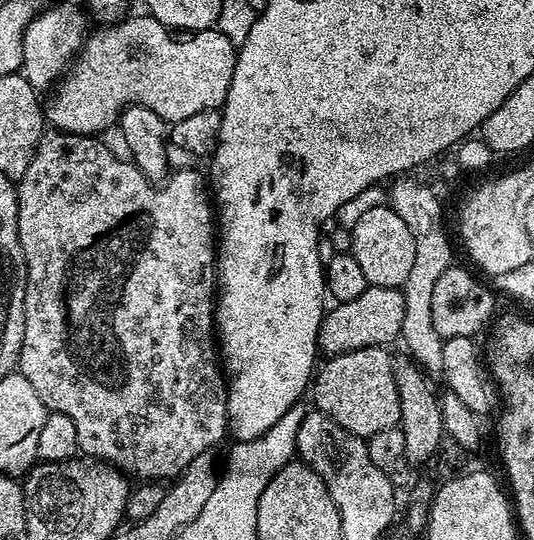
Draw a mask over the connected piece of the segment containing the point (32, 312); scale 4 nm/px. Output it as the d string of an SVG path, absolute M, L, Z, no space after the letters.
M47 130L37 142L29 170L17 181L17 234L27 267L25 326L17 370L29 378L48 412L69 414L69 418L73 418L79 452L84 457L102 460L128 477L136 476L139 482L174 481L197 454L212 451L214 444L221 443L223 435L226 437L229 432L225 372L217 355L217 336L213 331L217 296L217 212L204 173L202 176L191 168L174 172L162 182L152 182L130 159L122 160L109 154L102 139Z

